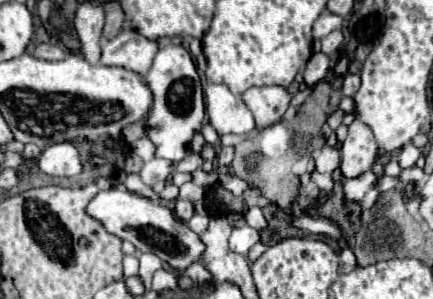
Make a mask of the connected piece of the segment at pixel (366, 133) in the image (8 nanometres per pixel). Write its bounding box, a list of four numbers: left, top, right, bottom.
[340,118,390,178]

